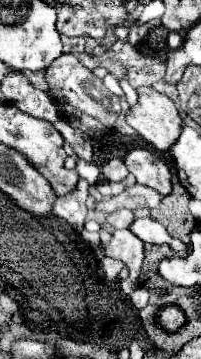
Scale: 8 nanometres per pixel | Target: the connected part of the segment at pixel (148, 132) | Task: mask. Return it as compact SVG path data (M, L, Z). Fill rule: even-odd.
M148 87L138 89L138 97L134 111L128 113L128 125L158 151L168 151L182 131L182 117L176 105L166 95Z

